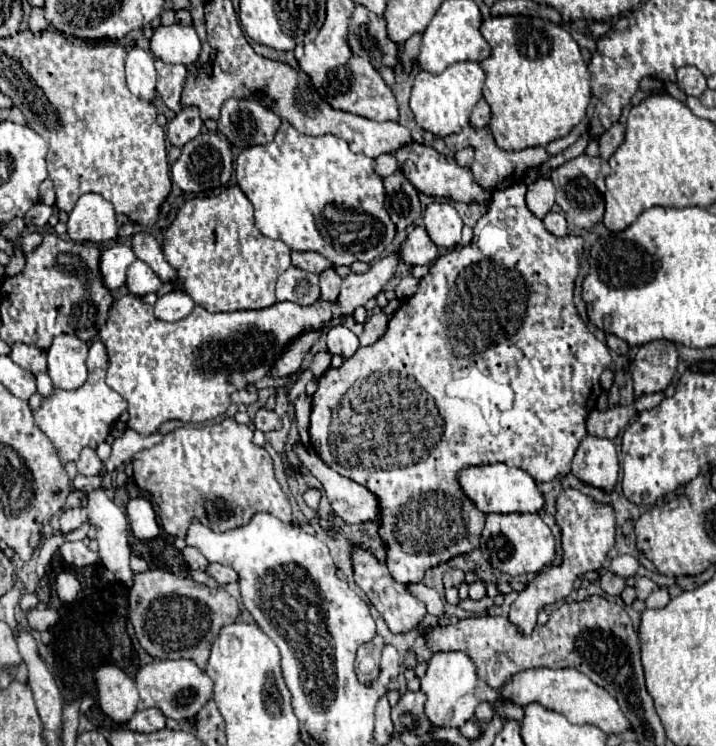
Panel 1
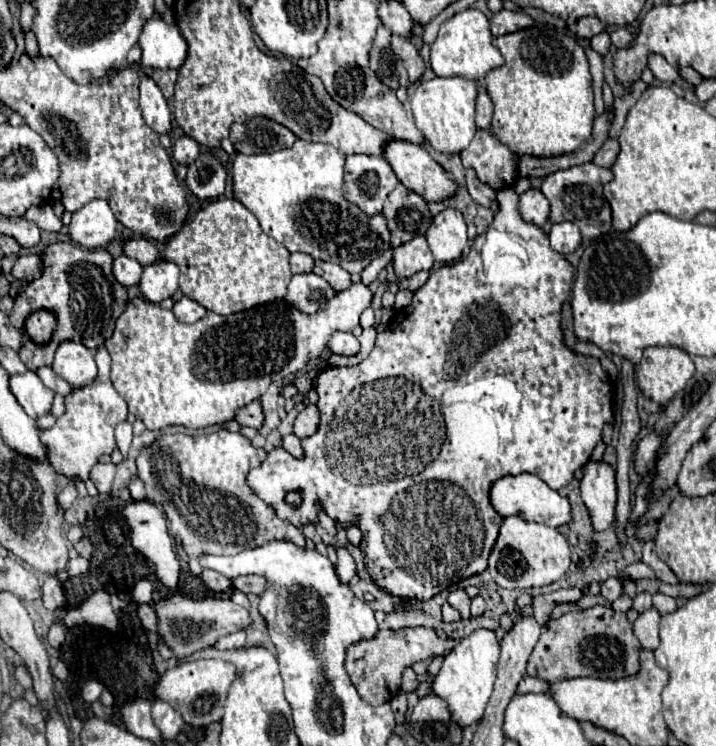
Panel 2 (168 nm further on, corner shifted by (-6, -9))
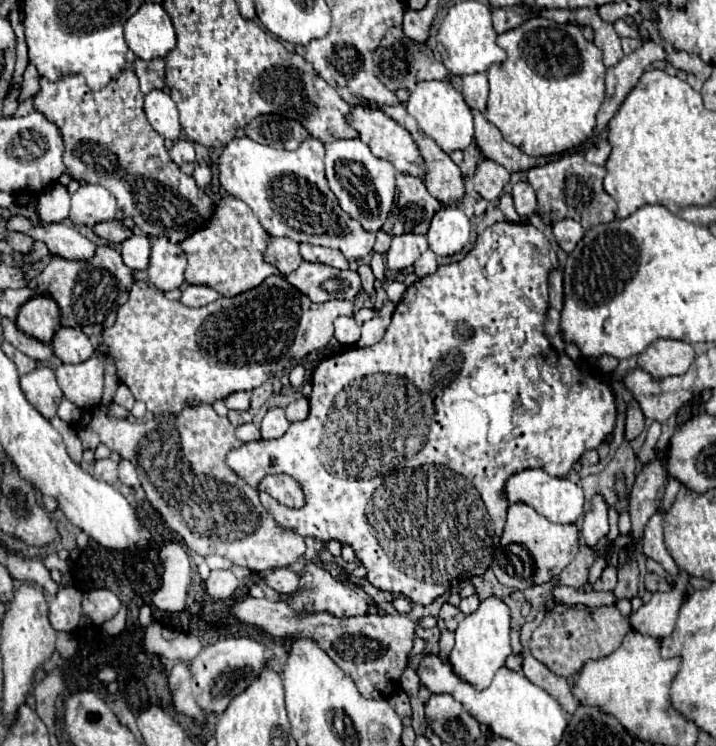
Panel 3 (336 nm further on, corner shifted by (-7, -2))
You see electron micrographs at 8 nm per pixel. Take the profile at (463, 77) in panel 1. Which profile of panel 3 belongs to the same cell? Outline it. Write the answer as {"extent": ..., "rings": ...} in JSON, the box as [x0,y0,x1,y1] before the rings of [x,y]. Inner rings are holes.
{"extent":[406,81,474,153],"rings":[[[422,81],[410,93],[406,109],[418,121],[420,129],[428,137],[432,137],[436,141],[436,145],[446,153],[456,151],[456,149],[464,151],[474,139],[474,125],[472,125],[474,117],[472,117],[472,111],[464,101],[462,91],[456,85],[452,85],[450,81]]]}

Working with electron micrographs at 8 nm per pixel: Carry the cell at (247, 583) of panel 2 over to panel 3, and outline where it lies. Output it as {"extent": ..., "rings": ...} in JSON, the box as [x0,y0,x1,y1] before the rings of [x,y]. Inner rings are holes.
{"extent":[264,567,298,593],"rings":[[[278,567],[264,573],[264,581],[268,587],[276,589],[278,593],[292,593],[298,589],[298,575],[288,567]]]}

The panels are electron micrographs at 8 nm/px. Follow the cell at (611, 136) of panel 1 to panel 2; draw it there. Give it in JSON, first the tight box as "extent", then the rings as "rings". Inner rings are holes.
{"extent":[593,138,619,168],"rings":[[[609,138],[609,140],[601,146],[601,150],[595,154],[593,162],[595,162],[597,166],[611,168],[613,162],[615,162],[615,158],[617,158],[617,154],[619,154],[619,142],[613,140],[613,138]]]}

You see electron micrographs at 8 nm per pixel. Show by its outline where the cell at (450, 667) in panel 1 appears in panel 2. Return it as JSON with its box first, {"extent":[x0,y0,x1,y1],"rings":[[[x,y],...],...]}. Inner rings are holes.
{"extent":[433,628,499,728],"rings":[[[479,628],[473,630],[469,636],[461,638],[457,646],[445,656],[445,662],[435,676],[433,692],[447,700],[453,720],[465,728],[473,722],[479,722],[483,716],[483,706],[489,700],[489,690],[493,690],[495,674],[497,674],[497,660],[499,660],[499,638],[493,630]]]}

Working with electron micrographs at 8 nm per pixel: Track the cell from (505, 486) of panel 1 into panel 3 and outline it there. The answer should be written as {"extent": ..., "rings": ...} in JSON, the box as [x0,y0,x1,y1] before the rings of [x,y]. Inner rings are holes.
{"extent":[506,469,584,523],"rings":[[[526,469],[526,471],[514,473],[506,481],[506,497],[508,497],[510,505],[512,503],[526,503],[552,523],[574,523],[584,513],[584,509],[582,509],[584,507],[582,489],[568,479],[550,477],[542,469]]]}

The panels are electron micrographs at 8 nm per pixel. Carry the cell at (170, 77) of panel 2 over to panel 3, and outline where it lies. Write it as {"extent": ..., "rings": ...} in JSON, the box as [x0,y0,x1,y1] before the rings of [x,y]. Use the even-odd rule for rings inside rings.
{"extent":[134,59,166,93],"rings":[[[136,59],[134,73],[140,79],[142,93],[166,87],[166,65],[164,65],[164,59],[150,59],[150,61]]]}

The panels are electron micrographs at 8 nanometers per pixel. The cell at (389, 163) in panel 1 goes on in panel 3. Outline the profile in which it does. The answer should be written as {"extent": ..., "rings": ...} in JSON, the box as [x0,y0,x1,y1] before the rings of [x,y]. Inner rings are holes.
{"extent":[326,139,396,231],"rings":[[[340,139],[340,141],[334,141],[334,143],[326,145],[326,177],[328,177],[330,189],[338,197],[340,207],[350,217],[360,221],[366,231],[378,231],[384,225],[384,221],[386,221],[386,217],[388,217],[388,213],[392,209],[392,203],[394,203],[394,177],[396,177],[396,169],[394,169],[392,163],[376,157],[370,151],[370,147],[366,143],[362,143],[360,139]]]}

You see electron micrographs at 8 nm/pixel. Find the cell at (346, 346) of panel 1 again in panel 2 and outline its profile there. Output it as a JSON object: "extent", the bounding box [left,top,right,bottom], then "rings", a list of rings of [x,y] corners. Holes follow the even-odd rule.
{"extent":[329,332,359,356],"rings":[[[335,332],[329,348],[333,354],[343,354],[343,356],[353,356],[359,352],[359,340],[351,332]]]}

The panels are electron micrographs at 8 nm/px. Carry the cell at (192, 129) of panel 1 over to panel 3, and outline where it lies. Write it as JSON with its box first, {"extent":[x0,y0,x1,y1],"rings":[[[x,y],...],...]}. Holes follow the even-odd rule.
{"extent":[170,141,194,165],"rings":[[[176,141],[174,147],[170,149],[170,157],[176,165],[182,165],[182,163],[194,163],[194,143],[192,141]]]}

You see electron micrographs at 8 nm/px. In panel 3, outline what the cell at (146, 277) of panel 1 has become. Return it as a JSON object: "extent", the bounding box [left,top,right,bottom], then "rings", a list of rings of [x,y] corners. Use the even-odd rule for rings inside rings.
{"extent":[148,237,186,291],"rings":[[[166,237],[152,239],[152,253],[148,265],[150,283],[160,291],[178,289],[184,283],[186,255],[178,245],[170,243]]]}

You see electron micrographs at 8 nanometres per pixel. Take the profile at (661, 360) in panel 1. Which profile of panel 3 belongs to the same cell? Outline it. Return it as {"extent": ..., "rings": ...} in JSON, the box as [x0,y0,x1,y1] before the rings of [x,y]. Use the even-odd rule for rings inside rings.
{"extent":[638,339,694,381],"rings":[[[656,339],[644,353],[638,355],[638,367],[652,375],[656,381],[664,377],[684,375],[694,361],[692,345],[676,339]]]}

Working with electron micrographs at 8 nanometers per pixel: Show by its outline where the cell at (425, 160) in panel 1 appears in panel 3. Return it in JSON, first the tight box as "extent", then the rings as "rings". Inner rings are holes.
{"extent":[348,107,428,179],"rings":[[[352,107],[352,113],[348,115],[348,119],[350,119],[350,125],[360,133],[360,139],[372,149],[376,157],[390,161],[400,173],[412,173],[414,177],[424,179],[428,171],[424,165],[424,157],[420,157],[420,151],[416,149],[416,143],[412,141],[410,133],[404,127],[400,127],[394,119],[390,119],[378,109],[374,111],[368,107]]]}

